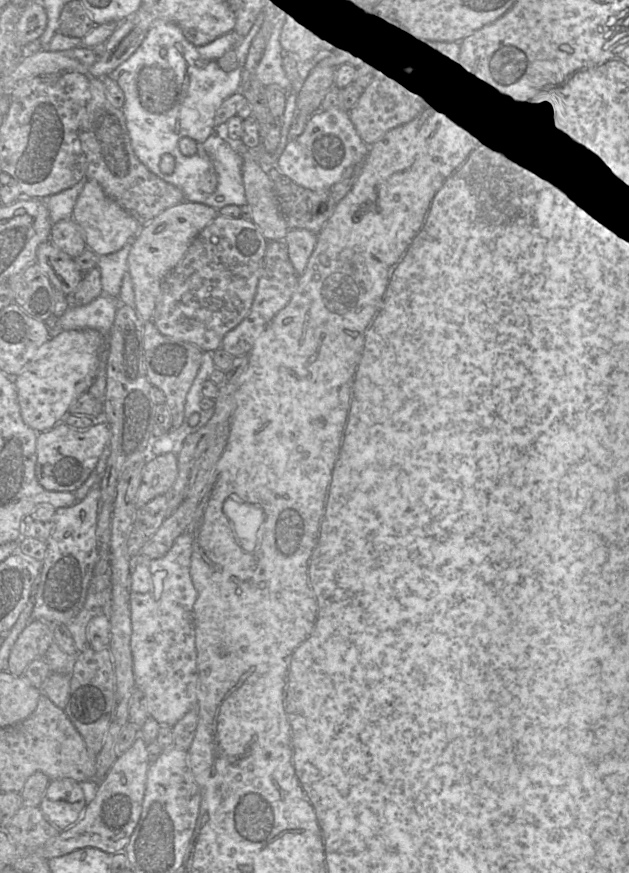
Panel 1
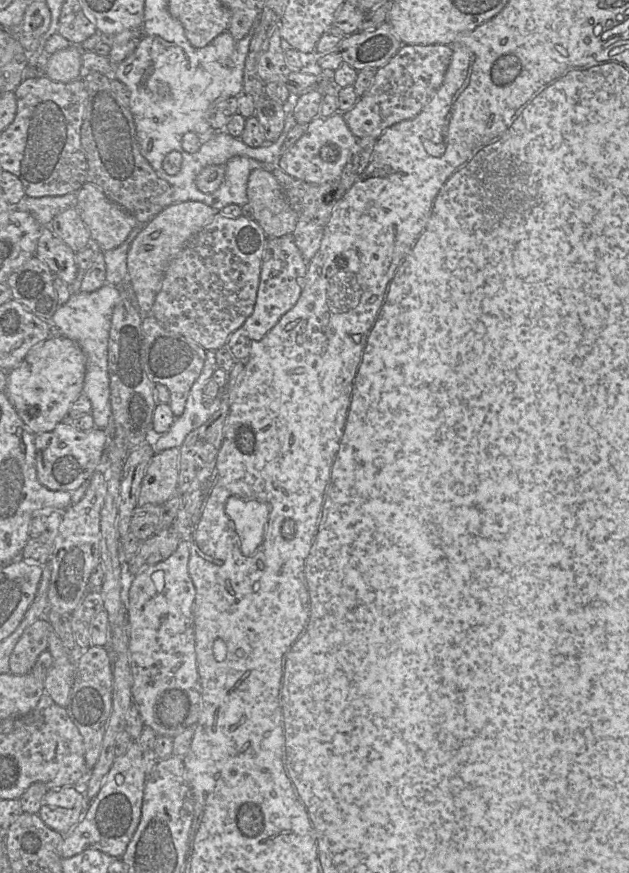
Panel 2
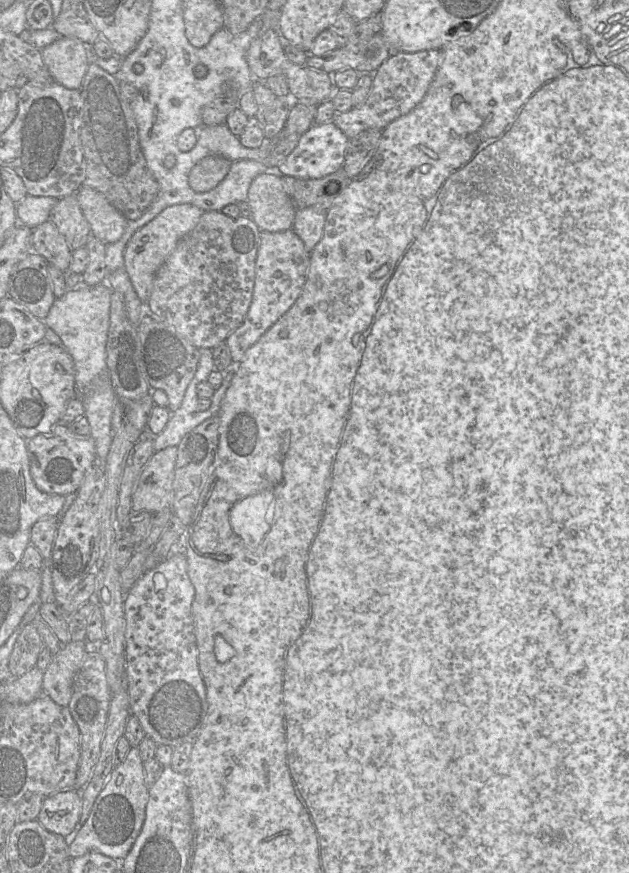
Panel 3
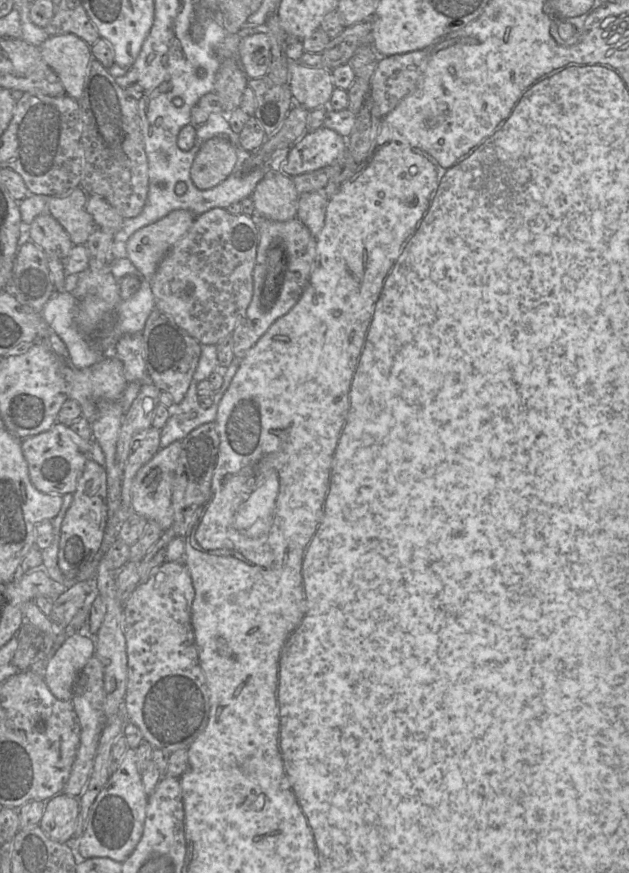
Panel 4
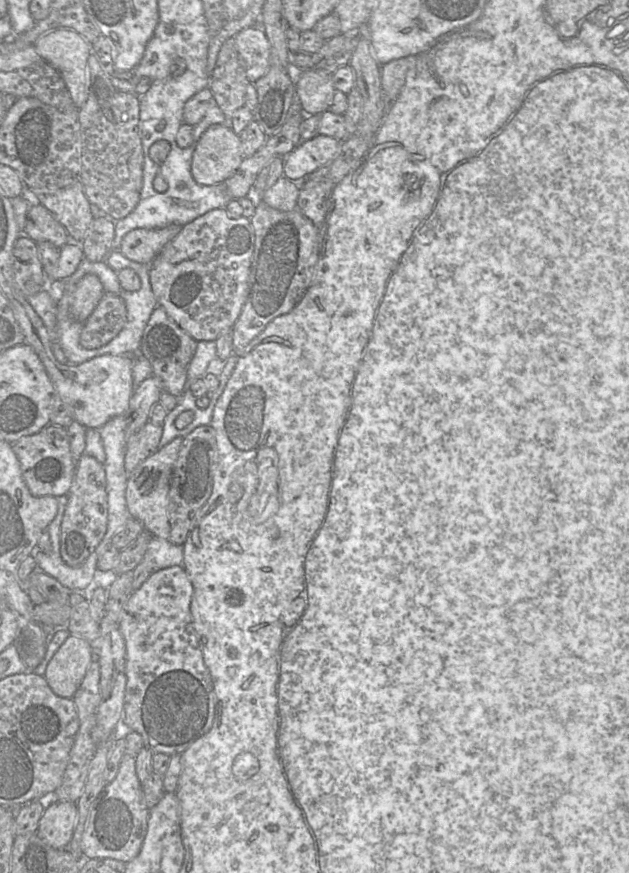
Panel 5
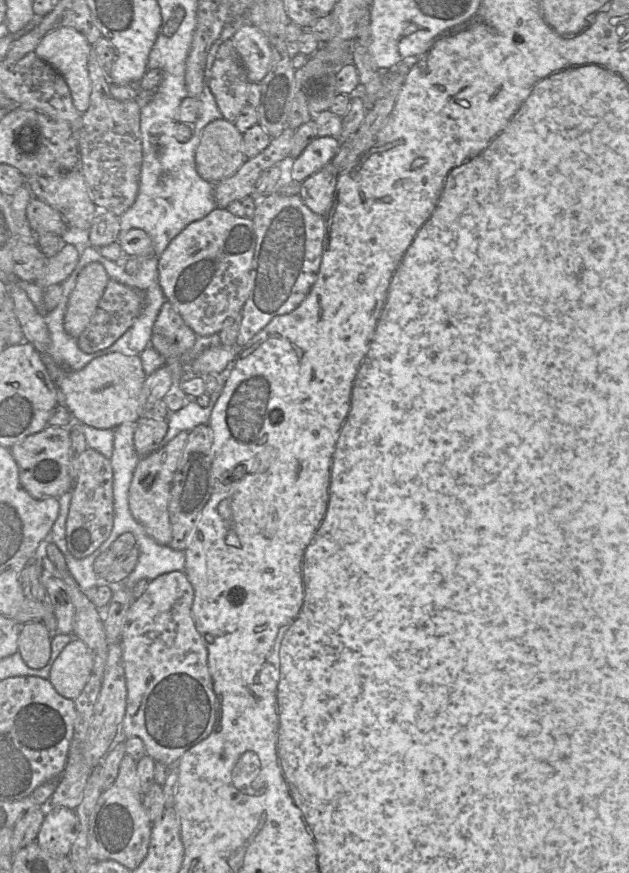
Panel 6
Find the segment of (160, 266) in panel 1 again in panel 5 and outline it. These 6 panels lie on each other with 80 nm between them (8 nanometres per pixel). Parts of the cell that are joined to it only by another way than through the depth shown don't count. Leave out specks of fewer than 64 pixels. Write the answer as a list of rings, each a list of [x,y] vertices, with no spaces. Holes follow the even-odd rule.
[[[178,224],[157,229],[134,229],[123,237],[120,252],[129,260],[150,265],[181,229]]]

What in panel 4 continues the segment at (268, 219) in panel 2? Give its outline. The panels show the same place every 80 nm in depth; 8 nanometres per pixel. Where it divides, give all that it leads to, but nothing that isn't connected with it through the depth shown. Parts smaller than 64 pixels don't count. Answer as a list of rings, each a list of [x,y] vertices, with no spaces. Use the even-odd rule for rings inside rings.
[[[267,172],[251,195],[257,217],[283,222],[296,217],[299,194],[292,177]]]

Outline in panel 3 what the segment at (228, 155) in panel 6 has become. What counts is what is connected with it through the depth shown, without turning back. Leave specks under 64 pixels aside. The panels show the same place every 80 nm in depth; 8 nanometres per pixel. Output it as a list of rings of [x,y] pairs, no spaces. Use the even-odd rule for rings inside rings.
[[[218,155],[201,159],[191,169],[189,184],[198,193],[214,189],[229,172],[232,161]]]

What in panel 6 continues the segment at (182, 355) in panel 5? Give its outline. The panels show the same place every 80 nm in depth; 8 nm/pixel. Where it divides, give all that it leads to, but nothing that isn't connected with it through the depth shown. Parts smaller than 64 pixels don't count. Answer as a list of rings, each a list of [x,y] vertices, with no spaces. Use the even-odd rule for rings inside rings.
[[[166,301],[154,322],[150,346],[168,365],[180,362],[181,356],[193,347],[196,337],[172,304]]]

